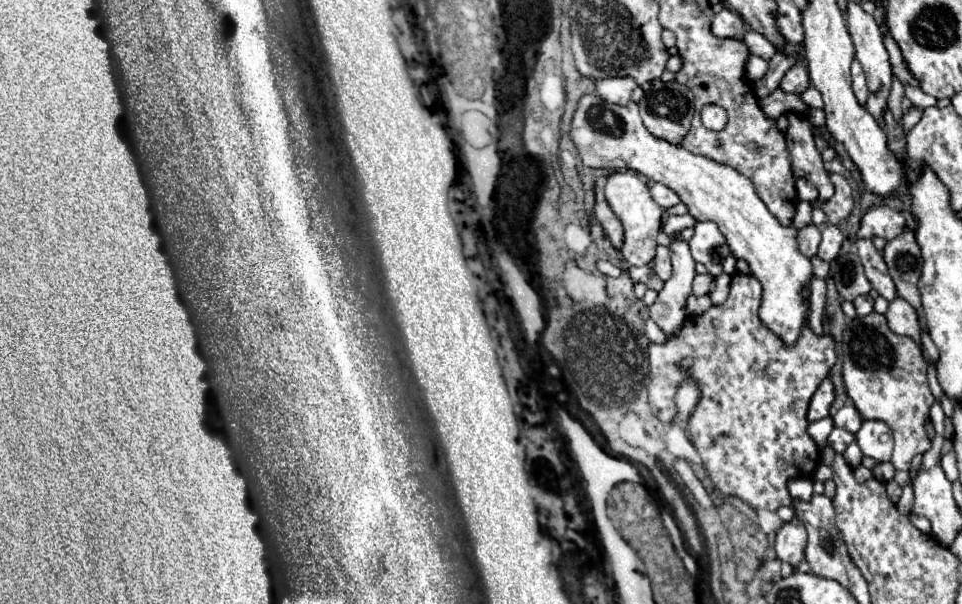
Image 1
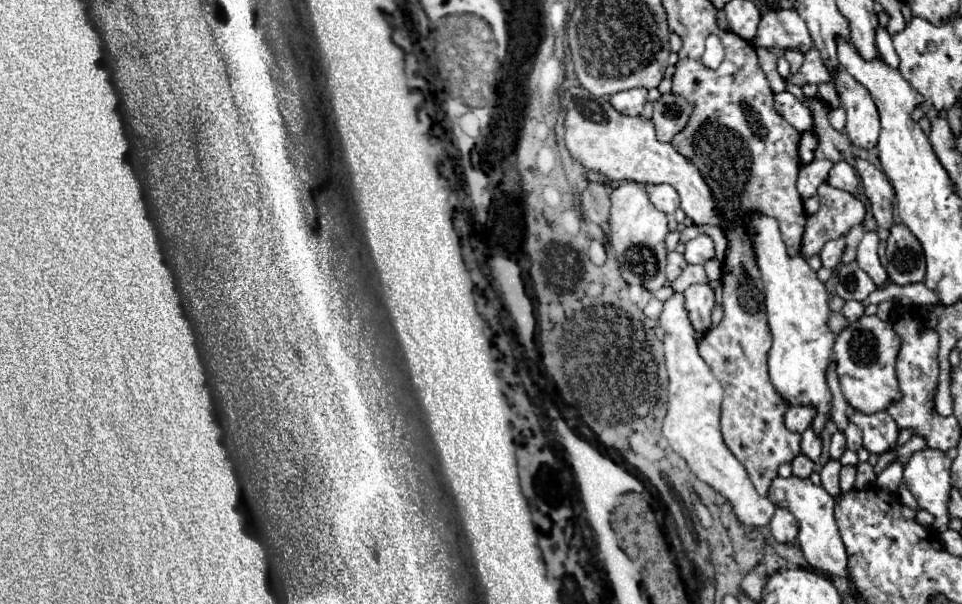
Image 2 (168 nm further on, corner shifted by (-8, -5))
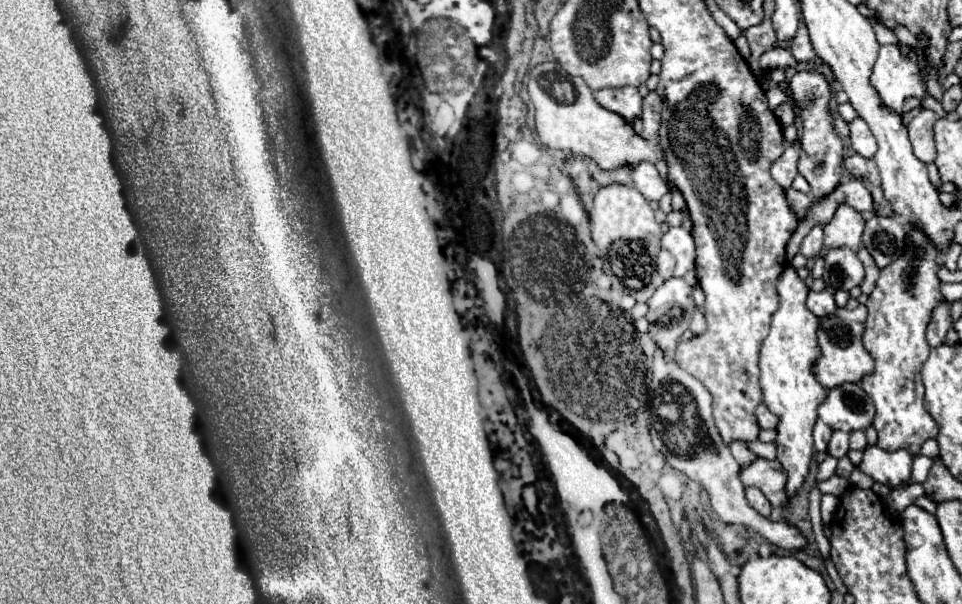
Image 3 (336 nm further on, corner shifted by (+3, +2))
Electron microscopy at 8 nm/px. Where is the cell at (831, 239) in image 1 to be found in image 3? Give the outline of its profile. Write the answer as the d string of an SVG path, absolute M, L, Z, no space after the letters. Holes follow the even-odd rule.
M814 227L814 229L804 237L804 241L802 241L802 245L800 245L800 253L802 253L806 259L818 257L818 255L822 253L822 247L824 247L822 239L824 239L822 227Z

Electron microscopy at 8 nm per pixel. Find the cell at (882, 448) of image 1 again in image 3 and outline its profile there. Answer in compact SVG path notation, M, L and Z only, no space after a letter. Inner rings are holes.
M842 383L828 391L826 401L818 407L818 417L832 429L858 431L870 427L874 403L860 383Z

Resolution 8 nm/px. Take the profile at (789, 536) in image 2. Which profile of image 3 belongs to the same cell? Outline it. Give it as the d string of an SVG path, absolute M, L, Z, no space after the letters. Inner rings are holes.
M746 487L744 493L746 493L746 501L748 501L750 507L754 507L760 515L770 515L772 505L770 505L770 501L764 497L764 493L762 493L760 489L756 489L756 487Z

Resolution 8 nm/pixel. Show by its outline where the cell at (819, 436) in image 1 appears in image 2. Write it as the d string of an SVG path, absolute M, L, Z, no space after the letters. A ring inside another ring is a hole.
M813 428L803 432L803 442L801 442L801 450L805 456L809 456L815 464L819 464L819 456L823 450L823 438L819 432L815 432Z

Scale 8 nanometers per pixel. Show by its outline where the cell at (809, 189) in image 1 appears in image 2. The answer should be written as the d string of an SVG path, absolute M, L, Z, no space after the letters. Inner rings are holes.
M817 158L809 166L801 166L799 180L797 180L797 190L799 190L803 200L807 200L807 198L817 194L819 184L827 180L831 168L833 168L833 162L825 160L825 158Z

